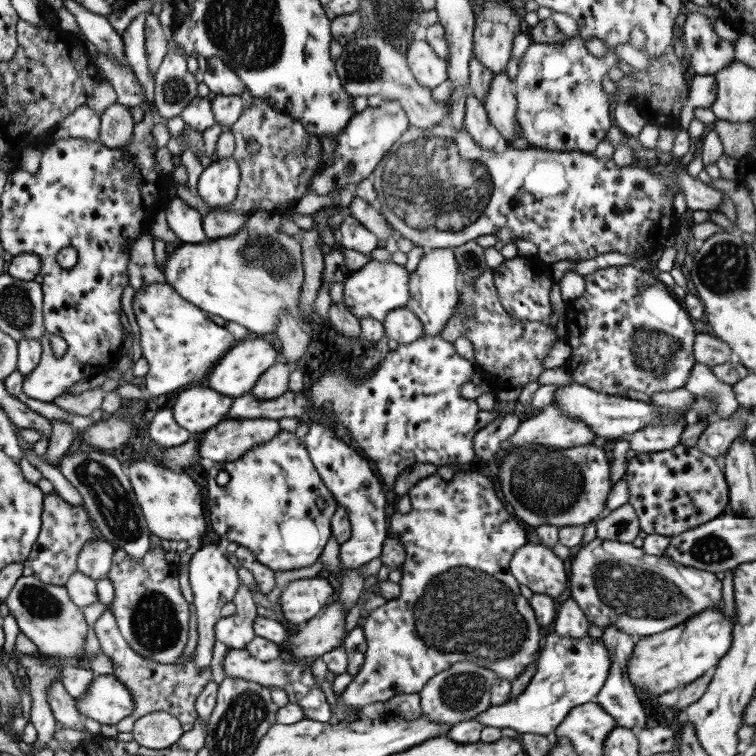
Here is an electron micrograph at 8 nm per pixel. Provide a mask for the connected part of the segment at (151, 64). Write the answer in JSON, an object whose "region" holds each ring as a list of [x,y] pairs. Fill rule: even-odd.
{"region":[[[149,12],[144,24],[144,51],[147,57],[147,69],[151,75],[155,75],[157,67],[169,52],[167,48],[168,42],[161,31],[157,15]]]}

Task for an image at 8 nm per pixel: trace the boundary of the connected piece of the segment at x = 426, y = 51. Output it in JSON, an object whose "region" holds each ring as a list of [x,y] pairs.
{"region":[[[425,40],[414,41],[407,47],[404,54],[407,68],[413,79],[421,86],[435,88],[447,80],[447,64]]]}

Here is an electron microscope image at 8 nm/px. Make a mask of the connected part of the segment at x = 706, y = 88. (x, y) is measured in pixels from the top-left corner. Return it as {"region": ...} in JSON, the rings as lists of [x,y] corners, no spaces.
{"region":[[[688,72],[688,93],[680,110],[679,128],[686,129],[695,108],[707,108],[715,100],[714,78]]]}

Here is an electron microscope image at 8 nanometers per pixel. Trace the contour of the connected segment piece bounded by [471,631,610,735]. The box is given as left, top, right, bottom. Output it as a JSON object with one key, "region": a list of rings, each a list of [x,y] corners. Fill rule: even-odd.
{"region":[[[548,631],[541,640],[535,661],[535,672],[527,687],[514,700],[507,700],[499,706],[471,718],[483,726],[512,728],[520,733],[548,735],[564,719],[564,716],[580,704],[595,703],[597,693],[610,667],[610,656],[600,639],[589,635],[582,637],[562,637]]]}

